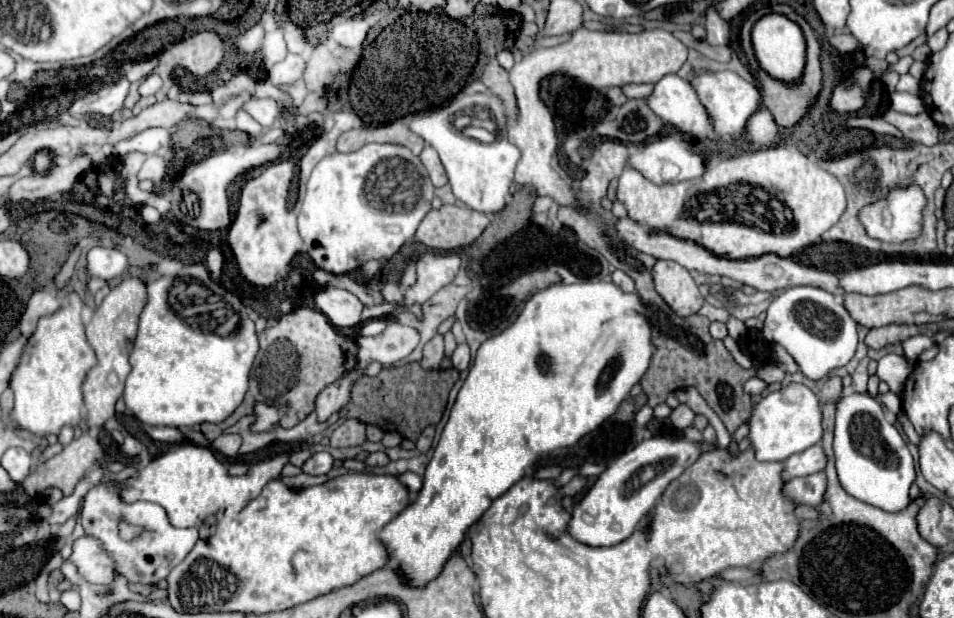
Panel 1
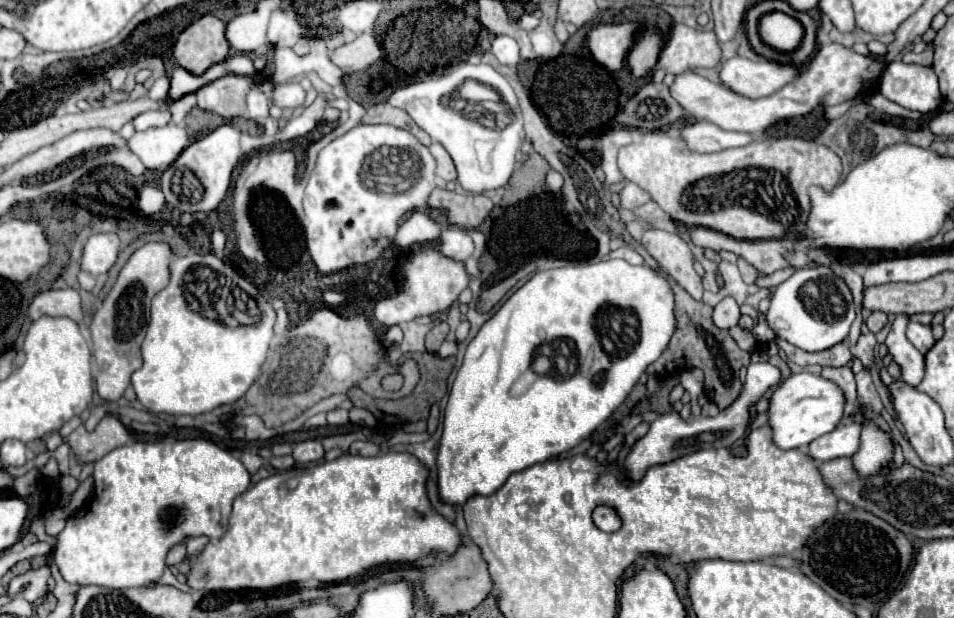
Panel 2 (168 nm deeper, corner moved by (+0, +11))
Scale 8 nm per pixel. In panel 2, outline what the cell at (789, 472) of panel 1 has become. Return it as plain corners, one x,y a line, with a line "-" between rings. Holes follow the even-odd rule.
850,420
850,422
842,424
842,426
838,426
836,430
816,438
808,446
808,454
816,462
826,462
826,460
842,458
842,456
852,456
860,448
860,432
862,432
862,428
864,428
864,424

